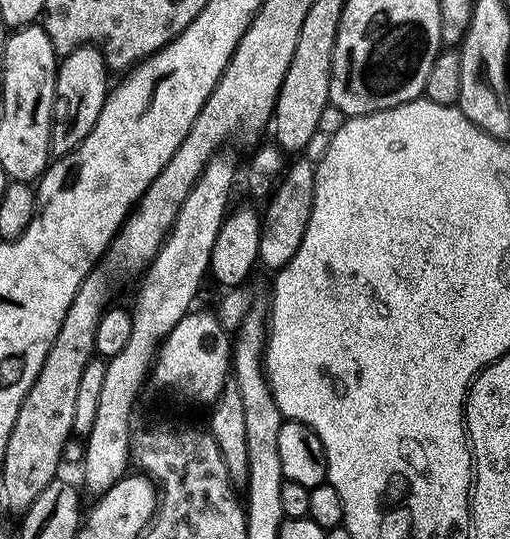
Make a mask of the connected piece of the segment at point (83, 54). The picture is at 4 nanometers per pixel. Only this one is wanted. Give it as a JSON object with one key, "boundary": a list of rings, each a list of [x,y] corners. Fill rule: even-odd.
{"boundary":[[[78,46],[60,59],[57,68],[57,97],[53,100],[53,127],[49,133],[49,148],[54,155],[70,154],[93,130],[95,120],[111,89],[110,71],[105,57],[95,46]]]}

